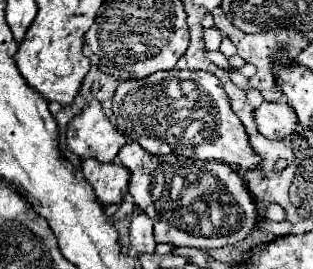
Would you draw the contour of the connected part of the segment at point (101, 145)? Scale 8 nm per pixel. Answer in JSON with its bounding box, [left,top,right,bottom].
[66,100,126,162]

